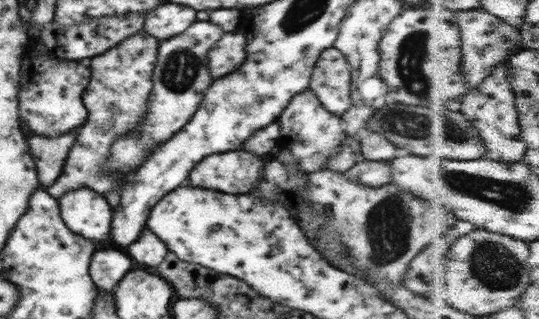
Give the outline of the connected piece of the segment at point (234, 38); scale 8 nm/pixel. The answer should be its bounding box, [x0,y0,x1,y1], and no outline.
[207,29,246,79]

